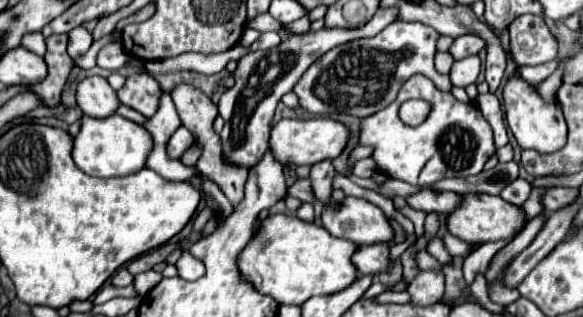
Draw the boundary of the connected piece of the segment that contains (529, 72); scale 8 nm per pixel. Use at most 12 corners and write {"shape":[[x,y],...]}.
{"shape":[[557,61],[537,67],[519,67],[519,73],[529,83],[545,81]]}

